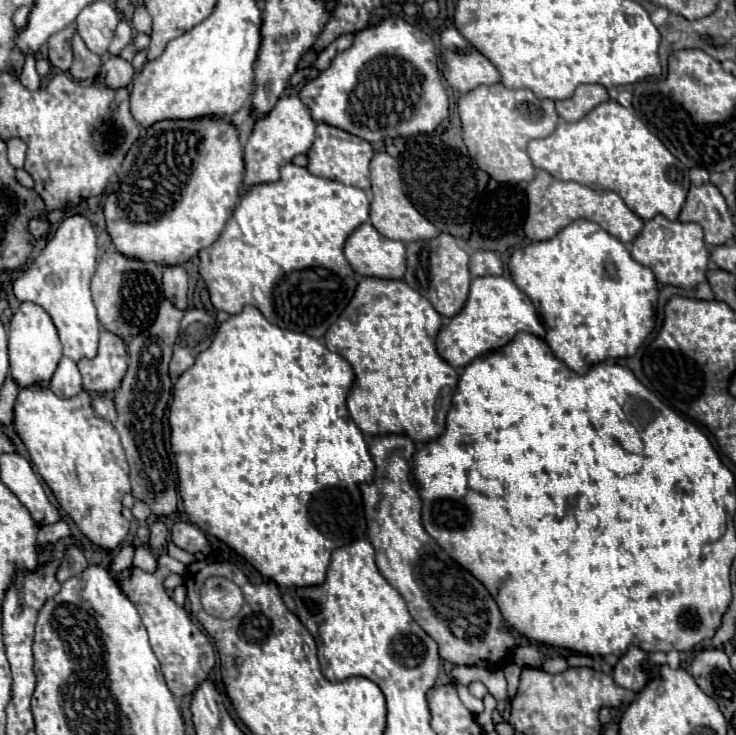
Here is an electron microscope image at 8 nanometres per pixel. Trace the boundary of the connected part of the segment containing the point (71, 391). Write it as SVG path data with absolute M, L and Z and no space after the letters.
M66 356L60 360L50 382L50 390L60 398L72 398L82 390L82 378L76 362L68 360Z

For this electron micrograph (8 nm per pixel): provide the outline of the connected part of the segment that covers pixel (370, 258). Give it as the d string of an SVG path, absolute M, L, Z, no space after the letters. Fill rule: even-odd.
M370 222L360 224L344 244L344 256L360 276L402 278L406 272L404 244L382 236Z

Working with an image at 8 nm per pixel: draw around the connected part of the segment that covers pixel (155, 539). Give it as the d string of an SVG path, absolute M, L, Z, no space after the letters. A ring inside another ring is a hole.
M156 520L152 526L150 526L150 546L152 548L162 548L166 544L166 538L168 538L168 528L162 520Z

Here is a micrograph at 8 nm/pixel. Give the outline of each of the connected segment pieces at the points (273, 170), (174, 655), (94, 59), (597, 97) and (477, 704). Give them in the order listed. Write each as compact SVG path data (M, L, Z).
M282 96L276 106L256 122L246 146L244 146L244 160L246 160L246 174L244 184L260 184L260 182L276 182L280 178L280 168L288 164L296 154L306 154L314 142L316 122L310 116L310 110L298 96Z
M168 554L158 556L156 572L144 572L142 568L136 568L136 566L130 566L122 572L108 570L110 578L116 580L120 590L136 606L136 610L146 626L146 632L150 636L152 650L154 650L156 658L160 660L160 670L164 674L164 680L166 680L170 692L174 694L174 698L190 696L198 688L198 684L208 678L210 670L216 664L216 652L214 652L214 646L210 644L208 636L192 622L188 612L182 606L178 606L164 590L162 582L166 576L184 574L184 572L186 572L186 566L182 562L170 558Z
M74 32L74 36L72 36L72 50L74 50L74 62L70 66L72 76L80 82L94 80L100 70L100 64L102 64L100 56L86 48L86 44L84 44L84 40L80 40L78 32Z
M582 84L576 88L572 98L556 102L558 116L566 122L574 122L584 118L594 106L602 104L608 100L608 92L600 84Z
M458 684L458 694L460 694L460 700L464 702L464 706L466 706L470 712L474 712L474 714L480 714L480 712L484 710L484 704L482 704L482 700L474 698L474 696L468 692L468 688L466 688L466 686Z

